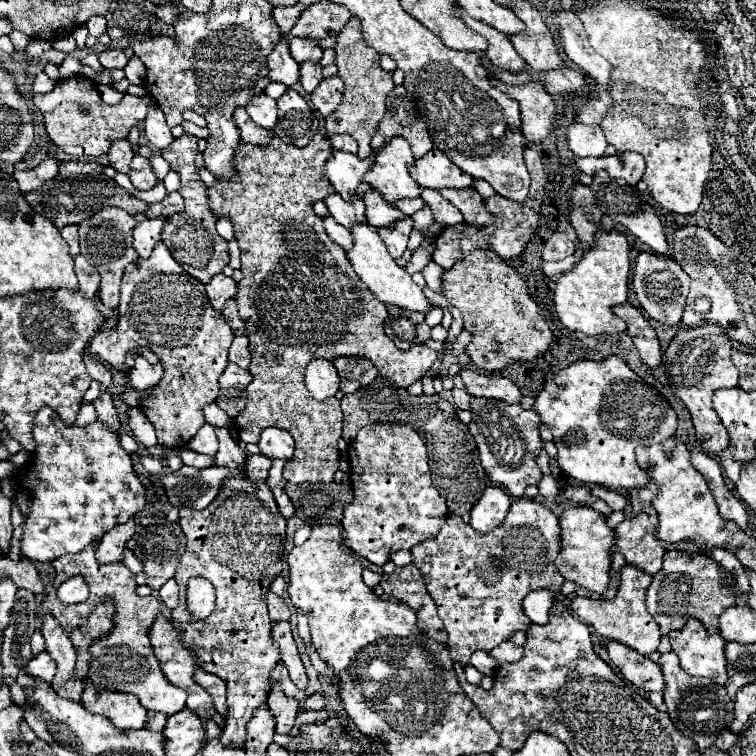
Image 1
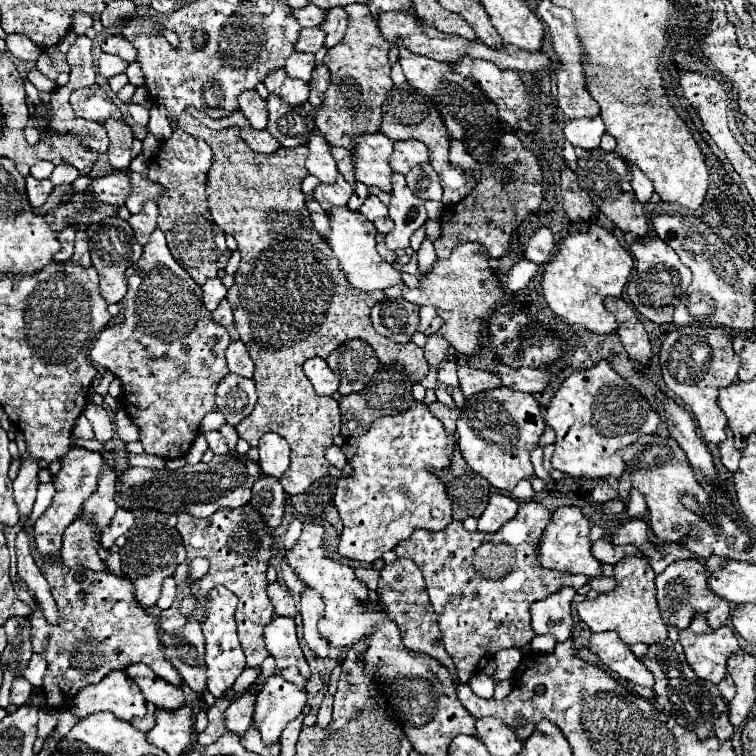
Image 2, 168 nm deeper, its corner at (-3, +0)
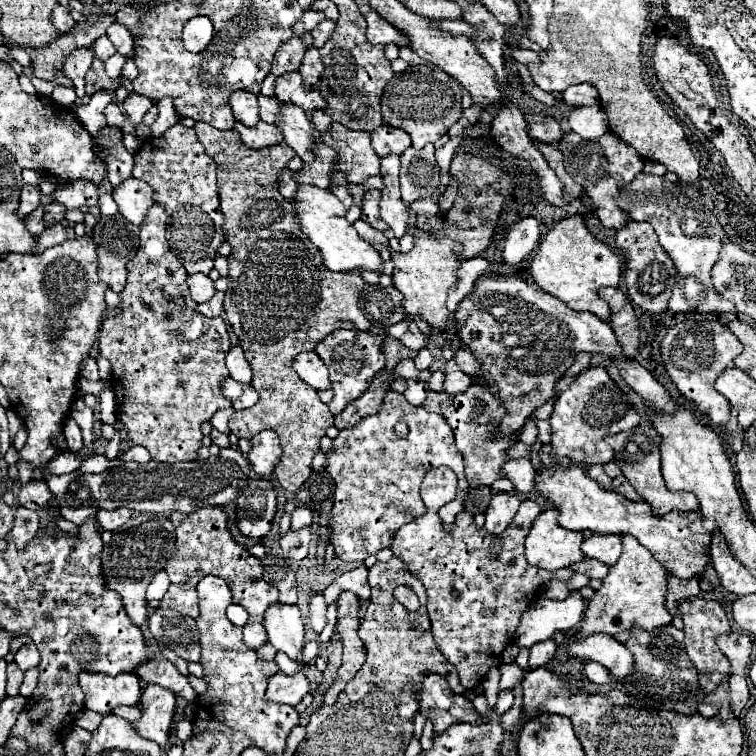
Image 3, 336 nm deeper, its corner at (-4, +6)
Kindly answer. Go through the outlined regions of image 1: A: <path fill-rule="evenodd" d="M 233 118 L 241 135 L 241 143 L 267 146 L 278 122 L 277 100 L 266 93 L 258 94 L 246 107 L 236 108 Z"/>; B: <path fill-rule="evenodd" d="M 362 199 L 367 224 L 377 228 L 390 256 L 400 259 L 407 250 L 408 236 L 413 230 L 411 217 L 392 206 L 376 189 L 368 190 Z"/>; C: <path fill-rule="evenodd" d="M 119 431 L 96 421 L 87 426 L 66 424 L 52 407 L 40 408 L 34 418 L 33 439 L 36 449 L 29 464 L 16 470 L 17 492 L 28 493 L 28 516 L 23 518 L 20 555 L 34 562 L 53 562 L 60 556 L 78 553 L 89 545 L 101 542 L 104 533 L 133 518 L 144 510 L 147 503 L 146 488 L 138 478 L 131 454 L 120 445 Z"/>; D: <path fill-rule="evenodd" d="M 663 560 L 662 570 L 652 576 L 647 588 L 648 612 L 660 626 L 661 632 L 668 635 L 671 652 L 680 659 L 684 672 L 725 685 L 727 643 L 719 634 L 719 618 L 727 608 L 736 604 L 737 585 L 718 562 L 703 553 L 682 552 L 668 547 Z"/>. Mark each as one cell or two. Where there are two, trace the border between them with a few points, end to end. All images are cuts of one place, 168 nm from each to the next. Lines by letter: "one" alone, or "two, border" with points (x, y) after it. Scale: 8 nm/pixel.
A: two, border (245, 107), (245, 111), (256, 123), (261, 127), (272, 130)
B: two, border (407, 217), (398, 220), (392, 226), (381, 226), (377, 229)
C: one
D: two, border (718, 633), (707, 631), (697, 619), (692, 617), (678, 629), (672, 629), (667, 634)

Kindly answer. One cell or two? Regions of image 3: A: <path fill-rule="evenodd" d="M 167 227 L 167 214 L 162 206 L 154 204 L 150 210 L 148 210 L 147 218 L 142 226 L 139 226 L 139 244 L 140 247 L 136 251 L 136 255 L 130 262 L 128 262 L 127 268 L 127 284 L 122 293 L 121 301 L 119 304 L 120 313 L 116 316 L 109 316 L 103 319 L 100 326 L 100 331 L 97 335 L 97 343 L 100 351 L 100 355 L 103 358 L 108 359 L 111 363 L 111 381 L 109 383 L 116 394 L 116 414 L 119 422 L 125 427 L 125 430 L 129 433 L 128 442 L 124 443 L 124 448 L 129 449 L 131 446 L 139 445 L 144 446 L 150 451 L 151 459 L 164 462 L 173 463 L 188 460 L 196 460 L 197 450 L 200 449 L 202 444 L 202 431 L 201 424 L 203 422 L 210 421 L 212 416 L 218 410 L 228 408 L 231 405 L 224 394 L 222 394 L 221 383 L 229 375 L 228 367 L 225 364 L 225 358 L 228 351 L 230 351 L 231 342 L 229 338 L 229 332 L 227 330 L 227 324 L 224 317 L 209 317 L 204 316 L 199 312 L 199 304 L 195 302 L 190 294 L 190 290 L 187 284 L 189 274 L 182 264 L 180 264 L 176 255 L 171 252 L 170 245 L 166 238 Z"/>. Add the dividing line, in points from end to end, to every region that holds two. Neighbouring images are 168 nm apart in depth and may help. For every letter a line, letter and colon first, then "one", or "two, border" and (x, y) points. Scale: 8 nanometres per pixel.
A: one

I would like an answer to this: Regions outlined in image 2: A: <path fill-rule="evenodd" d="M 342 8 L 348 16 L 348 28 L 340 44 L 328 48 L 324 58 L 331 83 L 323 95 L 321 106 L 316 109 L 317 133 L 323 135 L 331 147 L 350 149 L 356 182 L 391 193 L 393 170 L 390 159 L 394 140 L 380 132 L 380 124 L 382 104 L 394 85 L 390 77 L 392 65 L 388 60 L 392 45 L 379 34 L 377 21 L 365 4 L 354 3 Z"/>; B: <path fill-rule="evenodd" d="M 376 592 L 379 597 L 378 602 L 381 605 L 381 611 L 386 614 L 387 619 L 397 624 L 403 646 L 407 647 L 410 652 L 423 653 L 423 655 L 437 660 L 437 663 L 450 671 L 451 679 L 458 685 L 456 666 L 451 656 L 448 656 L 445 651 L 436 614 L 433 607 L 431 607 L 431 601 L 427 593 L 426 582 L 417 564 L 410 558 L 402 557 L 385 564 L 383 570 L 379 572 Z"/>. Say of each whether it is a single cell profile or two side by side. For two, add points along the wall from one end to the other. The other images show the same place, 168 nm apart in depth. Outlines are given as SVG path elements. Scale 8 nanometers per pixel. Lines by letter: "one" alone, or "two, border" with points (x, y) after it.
A: two, border (379, 131), (363, 133), (357, 136), (352, 141), (350, 148)
B: one

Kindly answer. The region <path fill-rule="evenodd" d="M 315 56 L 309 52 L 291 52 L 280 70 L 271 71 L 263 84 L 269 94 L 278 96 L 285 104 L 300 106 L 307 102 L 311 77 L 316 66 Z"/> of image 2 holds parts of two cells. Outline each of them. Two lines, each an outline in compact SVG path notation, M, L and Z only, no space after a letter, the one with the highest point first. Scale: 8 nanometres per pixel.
M291 52L282 68L291 79L303 80L304 83L311 83L316 66L315 56L309 52Z
M284 68L271 71L271 74L263 81L269 94L278 96L285 104L300 106L307 102L310 92L310 83L303 80L291 79L287 76Z

